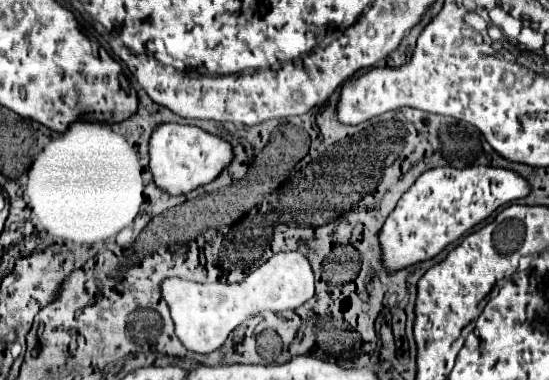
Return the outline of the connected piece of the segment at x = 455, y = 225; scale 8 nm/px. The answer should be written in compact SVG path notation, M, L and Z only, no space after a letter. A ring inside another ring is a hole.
M436 167L418 177L418 181L400 197L398 205L386 219L386 223L380 229L380 263L386 273L396 273L400 269L406 269L410 265L434 259L438 253L444 251L446 245L460 239L466 231L470 231L474 225L490 217L492 211L496 211L500 205L506 205L510 201L522 199L528 195L530 187L528 183L514 171L498 169L498 167L466 167L466 169L454 169L454 167Z

